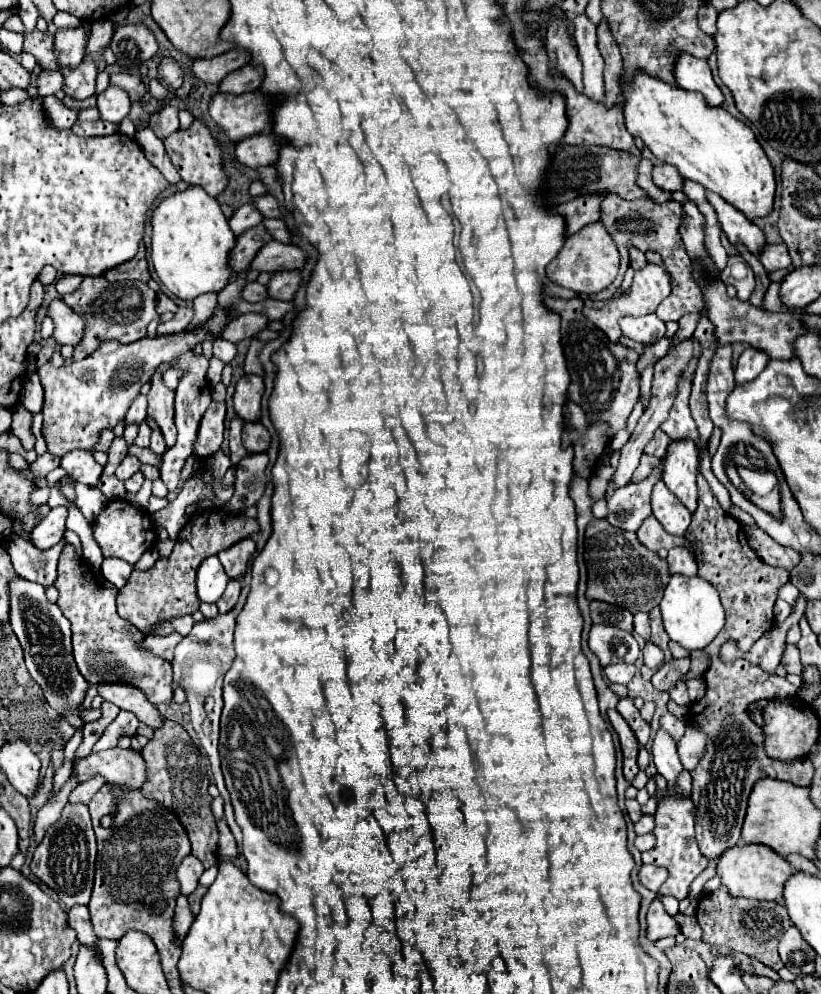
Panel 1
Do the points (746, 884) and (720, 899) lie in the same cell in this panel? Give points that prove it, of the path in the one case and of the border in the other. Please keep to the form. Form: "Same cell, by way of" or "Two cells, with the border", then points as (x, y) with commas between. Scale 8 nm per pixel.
Two cells, with the border (722, 885), (725, 885), (728, 888), (728, 891), (731, 893), (731, 896), (784, 903)

